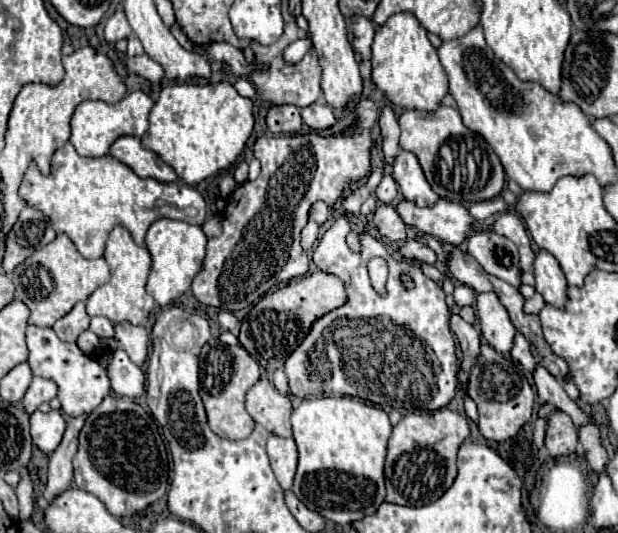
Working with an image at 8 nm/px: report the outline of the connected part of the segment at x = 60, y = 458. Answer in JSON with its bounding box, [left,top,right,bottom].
[43,414,87,502]

